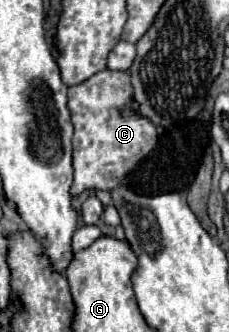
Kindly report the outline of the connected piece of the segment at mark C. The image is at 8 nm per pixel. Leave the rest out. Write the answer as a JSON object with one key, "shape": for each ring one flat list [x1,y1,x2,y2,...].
{"shape":[[101,70,83,84,69,88,69,112,75,126,73,136,73,184,71,196,87,190,113,190,125,172,149,156,157,144,155,126,133,108,133,88,127,72]]}

